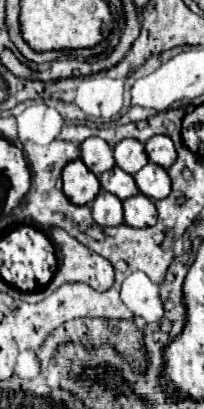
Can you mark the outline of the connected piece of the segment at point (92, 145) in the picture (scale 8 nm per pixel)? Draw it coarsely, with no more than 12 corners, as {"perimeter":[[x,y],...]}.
{"perimeter":[[98,137],[80,145],[80,159],[94,175],[114,167],[112,147]]}

